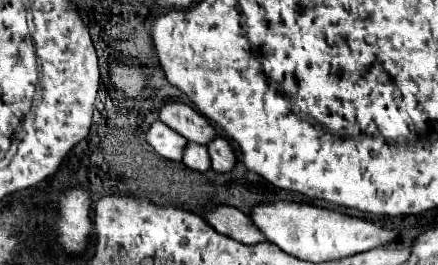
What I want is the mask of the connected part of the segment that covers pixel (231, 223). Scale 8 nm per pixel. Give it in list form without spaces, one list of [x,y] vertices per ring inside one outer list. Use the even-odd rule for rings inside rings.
[[[217,207],[215,211],[207,213],[205,219],[219,233],[229,235],[231,239],[235,239],[243,245],[257,245],[257,243],[267,241],[265,235],[253,225],[253,221],[235,207]]]

